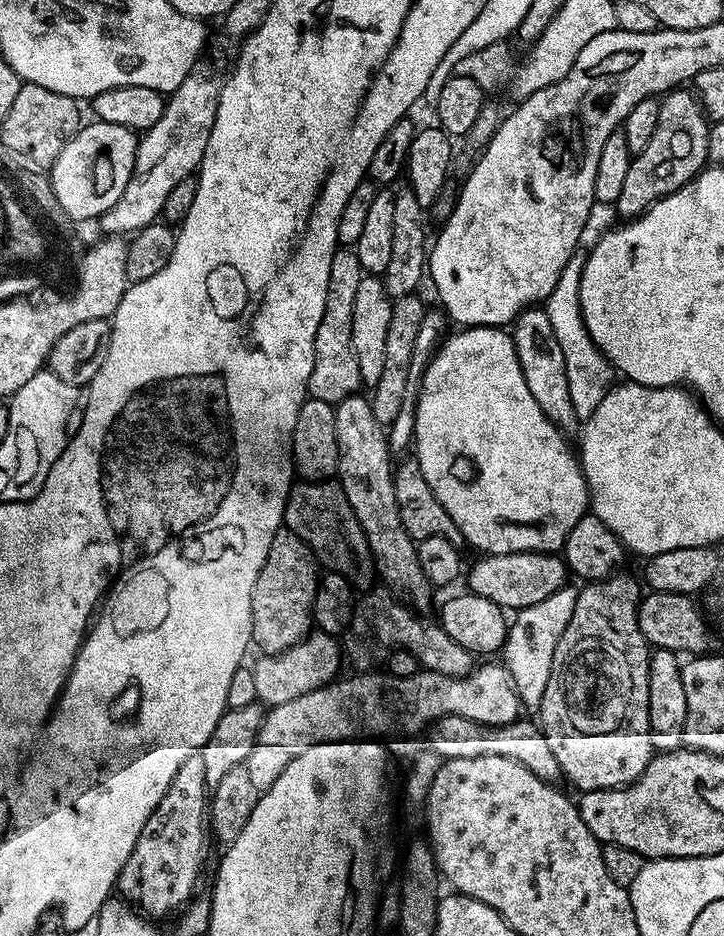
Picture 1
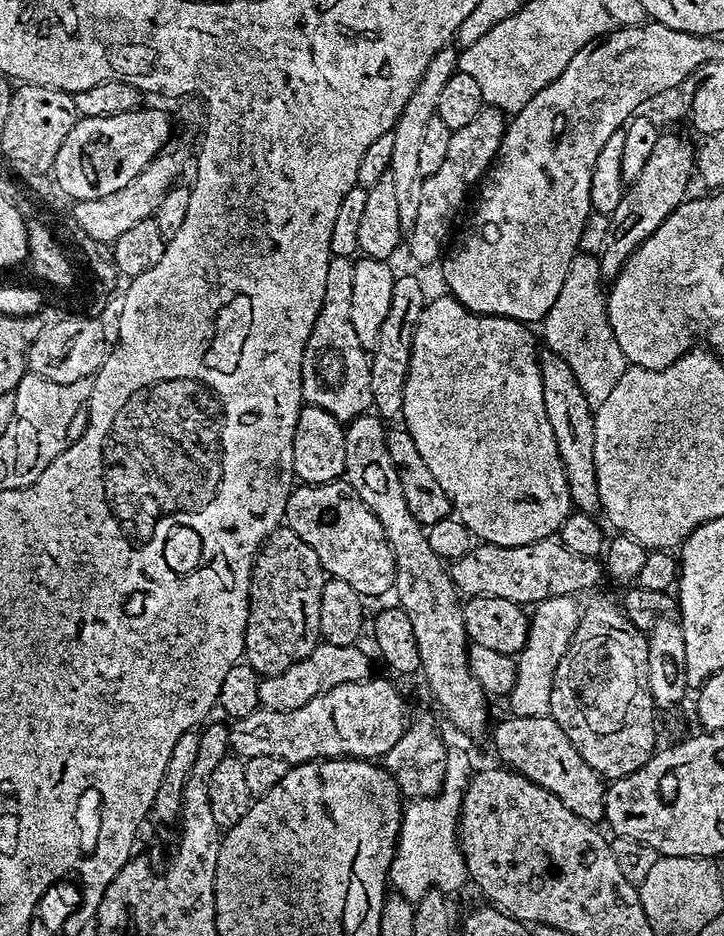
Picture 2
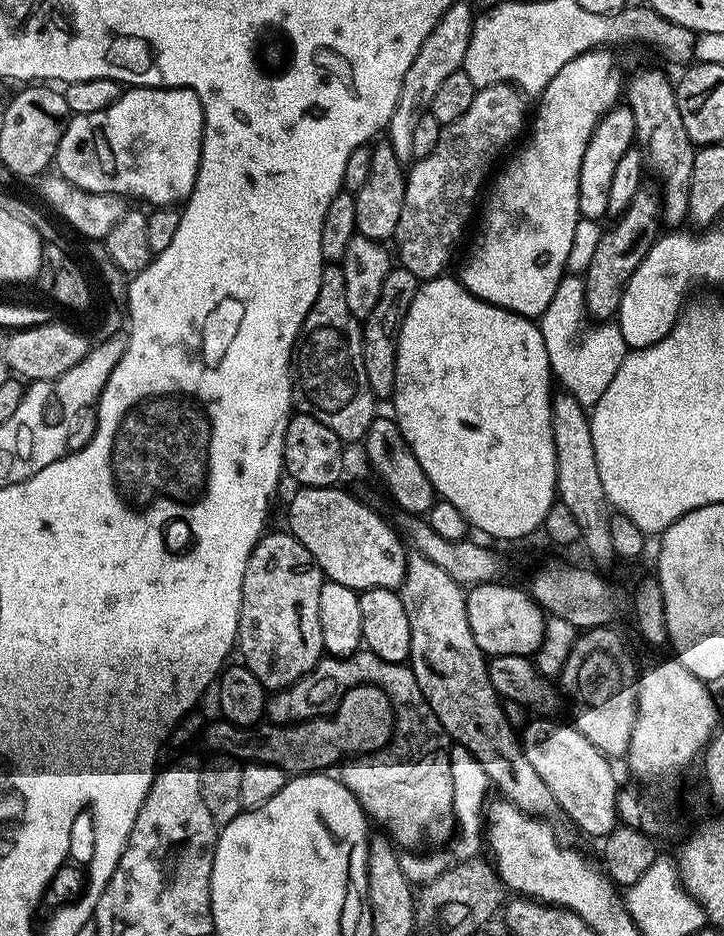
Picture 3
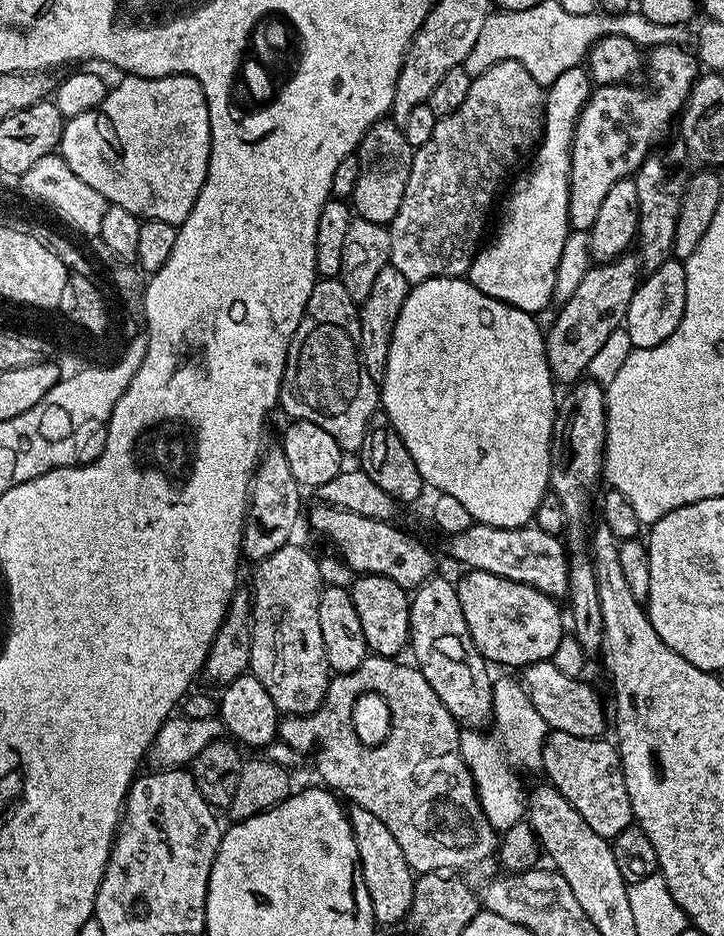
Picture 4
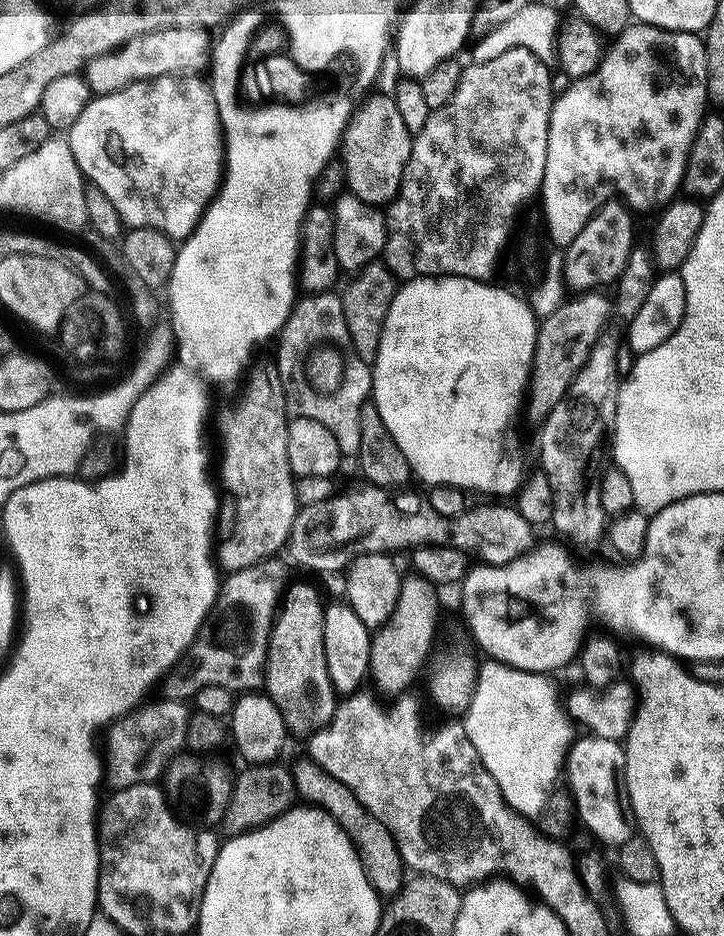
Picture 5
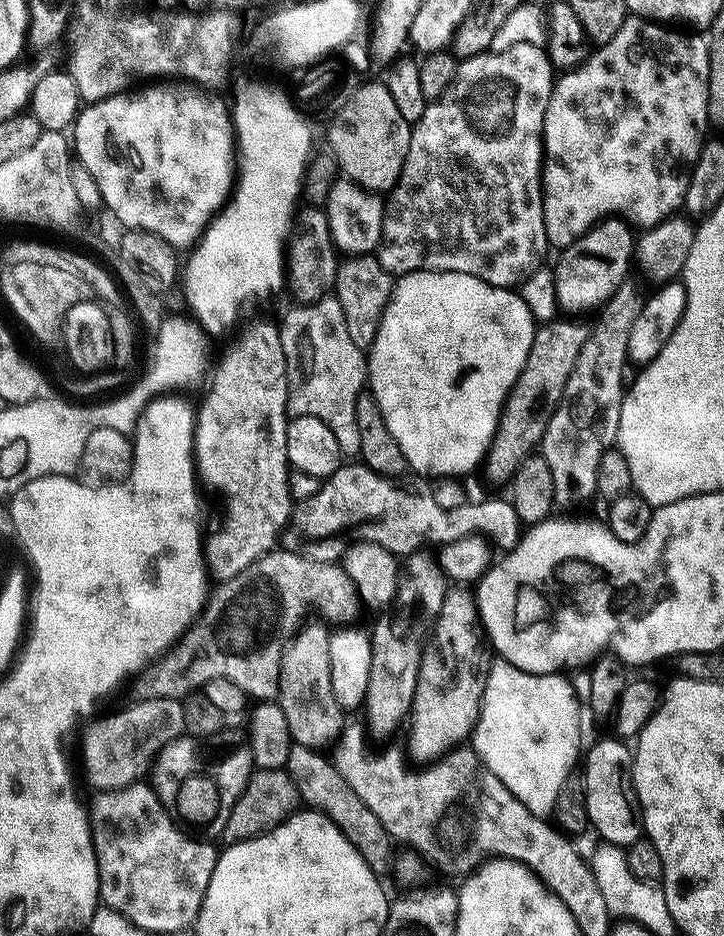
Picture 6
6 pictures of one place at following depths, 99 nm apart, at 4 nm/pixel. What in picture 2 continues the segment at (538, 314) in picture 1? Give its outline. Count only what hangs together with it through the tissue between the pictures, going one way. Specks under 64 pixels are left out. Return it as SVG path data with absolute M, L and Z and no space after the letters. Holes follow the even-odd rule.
M544 350L539 353L538 359L542 380L542 402L546 402L546 418L550 418L550 430L554 430L554 442L558 442L558 454L562 458L572 507L577 512L599 513L601 506L598 498L598 474L594 466L594 409L586 402L586 394L582 394L582 389L578 387L578 378L574 378L574 370L570 370L566 358L562 358L557 352Z

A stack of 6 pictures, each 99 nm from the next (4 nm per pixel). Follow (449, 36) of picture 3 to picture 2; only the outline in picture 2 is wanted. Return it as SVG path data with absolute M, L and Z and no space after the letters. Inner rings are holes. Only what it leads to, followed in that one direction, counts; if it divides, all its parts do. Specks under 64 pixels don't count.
M447 46L438 50L434 58L430 58L430 64L422 74L420 81L414 86L414 94L406 102L402 114L396 119L396 125L392 127L394 134L394 147L390 157L390 166L387 176L394 182L398 205L398 222L401 229L411 230L418 214L418 202L422 198L422 186L425 176L420 169L420 156L422 154L422 137L426 131L426 122L436 115L438 97L442 95L442 89L458 70L458 52L455 47Z

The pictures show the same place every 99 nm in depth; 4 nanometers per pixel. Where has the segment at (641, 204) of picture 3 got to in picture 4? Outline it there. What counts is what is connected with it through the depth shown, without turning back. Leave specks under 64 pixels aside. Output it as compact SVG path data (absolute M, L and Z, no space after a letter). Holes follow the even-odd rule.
M632 254L607 260L604 264L591 265L574 294L559 305L560 313L553 318L552 325L546 328L544 349L553 381L572 386L587 373L594 354L602 350L606 338L610 338L610 334L625 323L628 307L641 279L640 262Z

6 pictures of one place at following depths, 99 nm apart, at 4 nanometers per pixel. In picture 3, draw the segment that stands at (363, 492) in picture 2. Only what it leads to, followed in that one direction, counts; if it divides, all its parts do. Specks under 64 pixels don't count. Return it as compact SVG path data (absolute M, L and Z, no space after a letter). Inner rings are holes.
M412 554L398 591L402 606L406 606L406 618L410 618L410 667L440 726L482 764L503 799L518 806L527 816L557 815L554 794L550 794L546 782L530 766L521 737L517 729L516 732L512 729L502 698L490 682L488 660L470 630L465 589L442 566L434 566L430 558Z

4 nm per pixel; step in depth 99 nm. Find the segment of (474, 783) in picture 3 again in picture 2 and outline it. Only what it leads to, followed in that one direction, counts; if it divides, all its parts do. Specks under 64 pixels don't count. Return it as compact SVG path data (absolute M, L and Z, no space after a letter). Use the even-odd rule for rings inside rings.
M460 746L447 747L443 786L434 796L413 797L401 813L396 855L389 868L389 883L399 895L413 904L426 892L438 889L451 894L469 883L468 867L461 852L458 831L461 800L472 774L470 758Z

